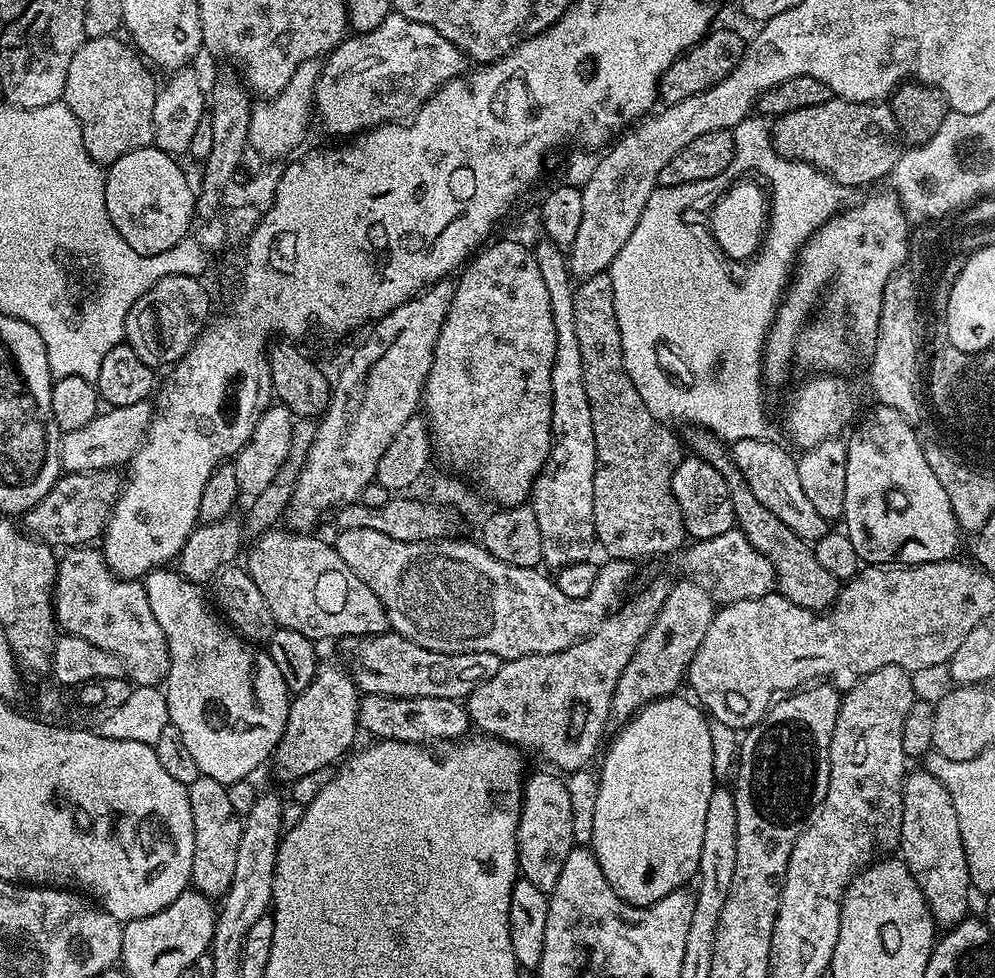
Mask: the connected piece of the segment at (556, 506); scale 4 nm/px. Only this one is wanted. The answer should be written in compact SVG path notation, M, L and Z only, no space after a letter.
M540 238L534 244L538 270L542 270L542 279L550 293L550 314L554 314L556 331L556 349L554 366L550 374L552 390L552 449L548 461L540 471L534 486L530 503L534 518L538 518L538 530L542 533L542 564L545 569L559 570L577 564L591 557L592 544L597 543L596 523L594 522L594 474L596 473L596 447L594 446L594 418L590 414L590 398L586 394L586 382L582 374L582 346L578 346L578 330L574 318L574 277L569 271L569 257L565 249L560 248L547 238Z

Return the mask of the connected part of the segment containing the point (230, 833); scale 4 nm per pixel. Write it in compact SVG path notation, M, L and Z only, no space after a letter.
M200 775L190 785L187 785L190 798L190 814L194 822L194 862L192 863L191 887L209 898L223 898L230 890L230 882L234 882L234 865L238 859L238 842L242 842L244 822L230 806L228 789L222 782L214 782L214 778Z

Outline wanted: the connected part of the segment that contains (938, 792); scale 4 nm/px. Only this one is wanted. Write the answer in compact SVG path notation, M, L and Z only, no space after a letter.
M927 769L911 771L905 777L899 838L899 857L918 882L937 927L950 930L967 919L972 887L958 828L958 814L948 788Z

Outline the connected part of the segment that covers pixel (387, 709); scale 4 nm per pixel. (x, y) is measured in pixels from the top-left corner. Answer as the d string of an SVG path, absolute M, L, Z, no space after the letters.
M364 694L359 697L356 718L359 727L363 731L365 728L376 740L397 740L425 746L431 745L431 740L459 741L470 728L467 707L461 701L450 698L398 698L386 694Z

